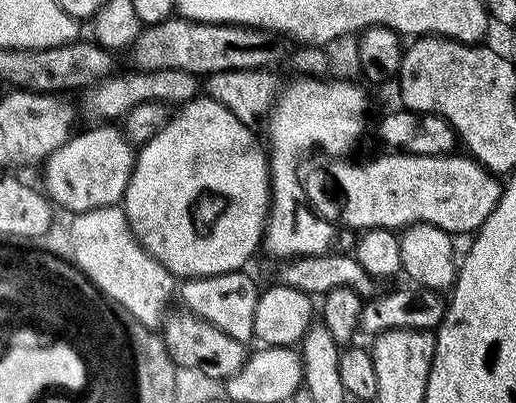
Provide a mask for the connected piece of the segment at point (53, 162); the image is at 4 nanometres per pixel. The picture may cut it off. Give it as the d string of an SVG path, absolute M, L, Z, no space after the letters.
M102 122L97 126L99 128L71 135L70 140L64 142L64 146L52 150L52 154L41 165L41 187L45 195L57 207L59 204L67 208L70 214L121 205L134 169L136 148L126 139L121 127L110 122Z

